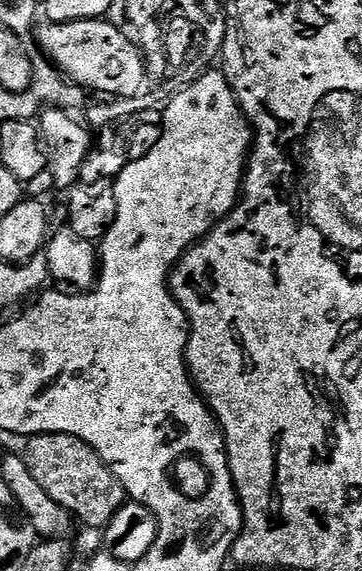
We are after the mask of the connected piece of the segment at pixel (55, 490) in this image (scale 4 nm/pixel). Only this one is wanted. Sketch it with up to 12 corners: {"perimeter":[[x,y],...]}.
{"perimeter":[[40,433],[31,477],[76,519],[104,527],[123,503],[110,467],[77,436]]}

